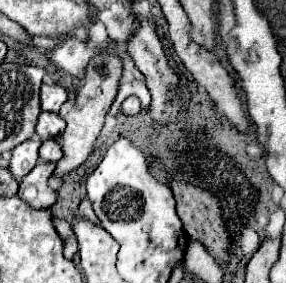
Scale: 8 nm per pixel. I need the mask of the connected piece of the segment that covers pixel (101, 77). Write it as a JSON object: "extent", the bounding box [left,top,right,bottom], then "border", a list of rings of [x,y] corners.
{"extent":[54,50,122,176],"border":[[[102,50],[102,52],[104,54],[96,56],[94,62],[88,64],[88,74],[84,78],[86,84],[80,88],[72,110],[64,116],[68,126],[66,126],[64,134],[58,138],[64,156],[60,158],[60,162],[56,162],[54,174],[66,176],[66,174],[74,172],[76,168],[80,168],[88,160],[88,156],[92,154],[92,148],[94,148],[94,144],[96,144],[96,140],[100,136],[100,130],[104,126],[104,116],[106,116],[106,112],[110,110],[110,106],[112,106],[112,102],[116,98],[118,80],[122,76],[122,60],[116,54],[112,54],[112,50]]]}

